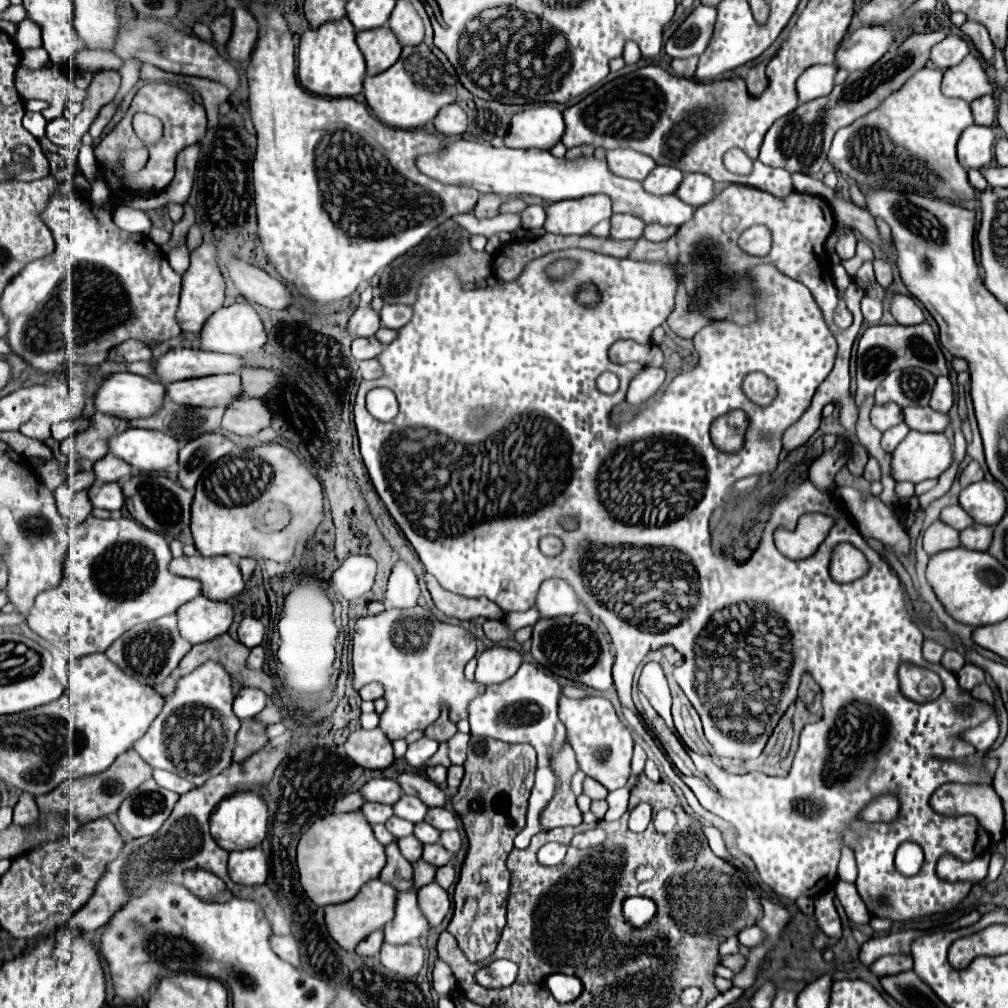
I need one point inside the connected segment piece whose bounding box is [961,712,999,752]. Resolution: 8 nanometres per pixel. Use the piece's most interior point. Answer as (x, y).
(982, 736)

